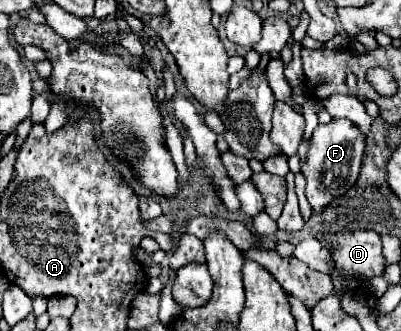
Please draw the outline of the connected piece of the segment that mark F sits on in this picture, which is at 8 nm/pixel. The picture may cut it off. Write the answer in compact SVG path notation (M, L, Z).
M332 119L328 125L318 125L312 133L312 145L308 159L302 163L302 173L306 177L306 197L316 213L320 213L334 197L344 195L358 179L360 161L366 147L366 135L350 119Z

